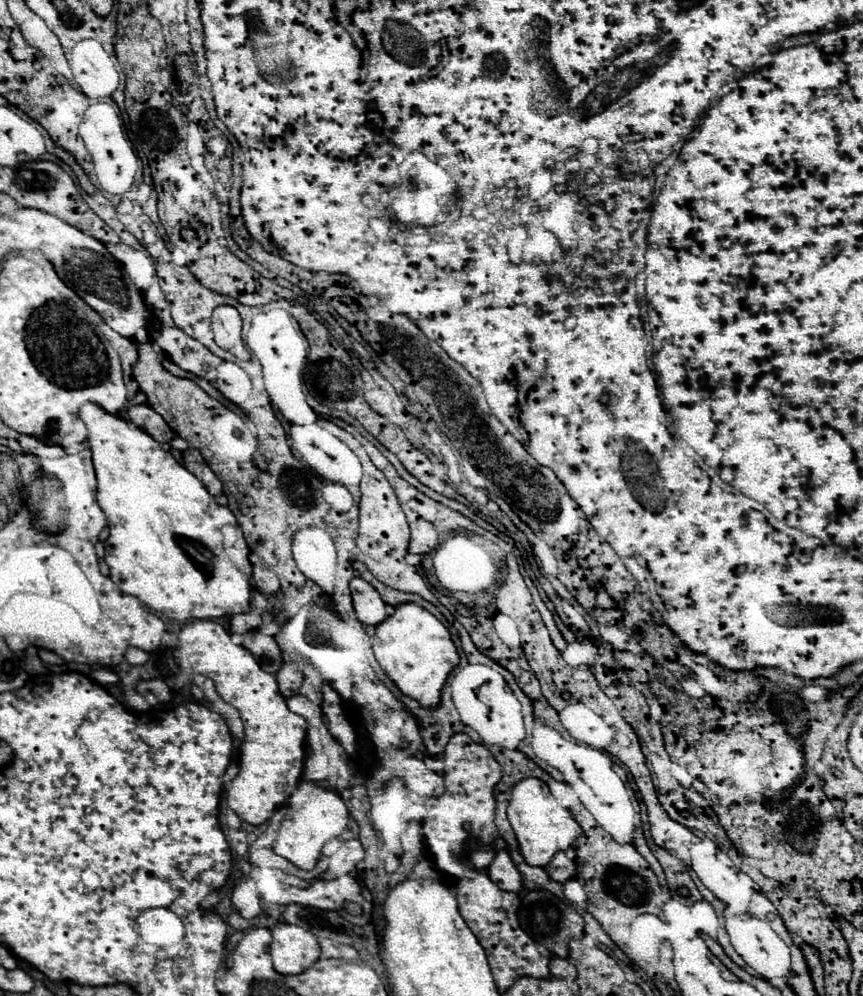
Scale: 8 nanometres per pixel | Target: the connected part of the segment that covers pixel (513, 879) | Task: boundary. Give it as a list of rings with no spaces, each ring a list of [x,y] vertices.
[[[497,850],[493,862],[487,868],[489,878],[505,891],[519,893],[523,885],[523,877],[515,870],[509,854],[505,850]]]

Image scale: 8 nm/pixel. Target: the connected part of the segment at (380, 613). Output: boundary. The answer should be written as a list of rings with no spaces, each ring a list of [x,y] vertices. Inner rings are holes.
[[[355,576],[355,578],[351,578],[349,588],[351,588],[353,608],[355,608],[355,614],[357,614],[359,622],[375,626],[387,616],[385,602],[381,600],[379,592],[369,582]]]

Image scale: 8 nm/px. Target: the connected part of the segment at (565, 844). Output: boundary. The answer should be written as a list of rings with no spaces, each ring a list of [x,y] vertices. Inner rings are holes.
[[[525,778],[513,786],[507,818],[515,832],[519,852],[529,866],[547,866],[557,850],[567,850],[571,842],[581,834],[581,826],[569,816],[567,810],[557,806],[547,784],[539,778]]]

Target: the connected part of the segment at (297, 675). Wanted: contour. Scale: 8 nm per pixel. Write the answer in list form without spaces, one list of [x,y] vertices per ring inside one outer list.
[[[283,662],[277,672],[277,684],[279,684],[281,696],[289,698],[289,696],[297,694],[301,682],[303,682],[303,678],[301,678],[301,672],[297,670],[297,666],[293,662]]]

